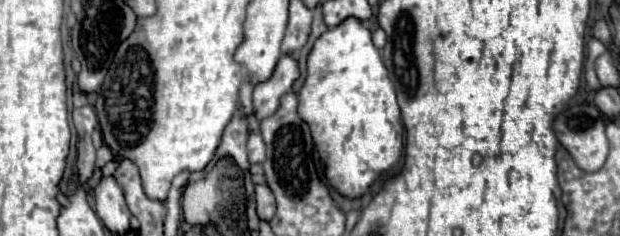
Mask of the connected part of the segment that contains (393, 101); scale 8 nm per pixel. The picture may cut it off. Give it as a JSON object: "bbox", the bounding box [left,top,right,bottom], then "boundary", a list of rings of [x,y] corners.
{"bbox":[299,18,405,198],"boundary":[[[347,18],[339,26],[323,32],[315,42],[307,58],[307,78],[299,92],[299,116],[307,122],[315,148],[325,162],[327,182],[345,198],[361,198],[383,172],[399,162],[405,148],[405,128],[395,88],[379,50],[371,42],[369,28],[357,18]]]}

